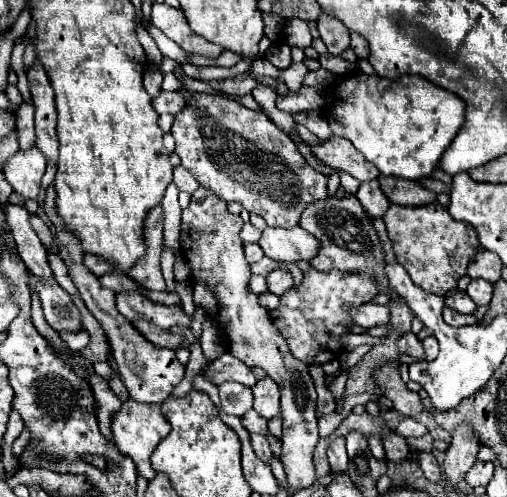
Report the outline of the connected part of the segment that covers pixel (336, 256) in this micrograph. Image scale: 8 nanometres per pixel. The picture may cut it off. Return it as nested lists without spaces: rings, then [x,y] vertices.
[[[348,194],[344,200],[336,200],[334,196],[330,196],[328,200],[320,200],[318,204],[310,204],[304,210],[300,226],[304,230],[308,230],[310,234],[314,234],[322,244],[318,256],[310,262],[316,270],[338,268],[342,272],[354,272],[354,270],[370,268],[374,272],[376,282],[380,284],[380,292],[392,292],[392,300],[400,298],[396,294],[396,290],[390,288],[388,278],[384,276],[384,258],[382,258],[380,240],[376,236],[376,230],[372,228],[370,218],[366,216],[362,204],[356,200],[356,196]]]

